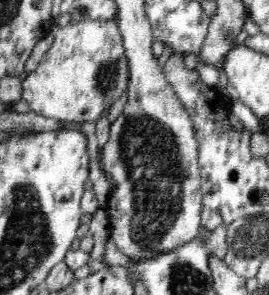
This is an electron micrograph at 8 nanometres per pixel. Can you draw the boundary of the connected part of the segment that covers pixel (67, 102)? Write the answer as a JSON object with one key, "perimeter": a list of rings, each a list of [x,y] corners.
{"perimeter":[[[83,20],[66,26],[53,27],[54,41],[35,70],[27,73],[20,81],[22,98],[29,103],[29,109],[36,114],[64,123],[97,123],[105,109],[109,109],[121,95],[127,92],[128,61],[122,35],[116,20]]]}

